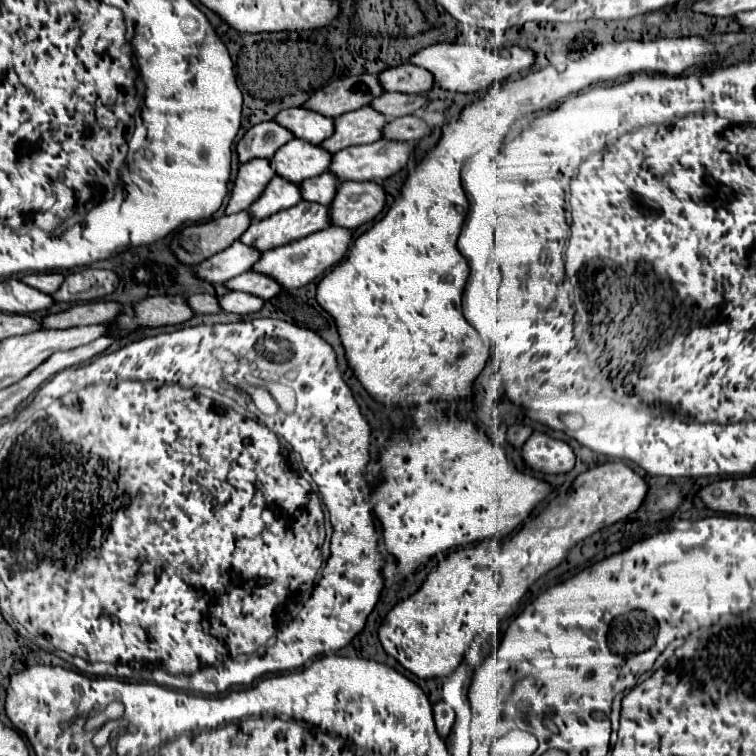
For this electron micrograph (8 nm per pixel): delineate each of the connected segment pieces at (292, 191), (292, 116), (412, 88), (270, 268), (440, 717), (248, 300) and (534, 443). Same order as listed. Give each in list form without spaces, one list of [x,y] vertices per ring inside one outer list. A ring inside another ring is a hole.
[[[274,176],[268,182],[262,196],[250,206],[250,214],[252,214],[252,218],[262,220],[262,218],[272,216],[280,210],[286,210],[298,202],[300,202],[300,186],[292,184],[290,180],[284,180],[282,176]]]
[[[286,108],[274,120],[280,120],[296,138],[308,140],[312,144],[322,144],[334,132],[334,118],[322,116],[308,108]]]
[[[402,64],[398,68],[388,68],[380,74],[380,84],[388,92],[406,92],[406,94],[424,94],[436,84],[436,78],[426,68],[416,64]]]
[[[330,226],[326,230],[314,232],[312,236],[300,238],[296,242],[284,244],[280,248],[272,248],[262,254],[260,262],[254,264],[254,270],[260,274],[268,274],[274,280],[278,280],[284,288],[298,288],[308,282],[312,282],[316,276],[324,274],[328,268],[338,264],[352,246],[352,230],[342,226]]]
[[[438,702],[438,704],[434,704],[434,720],[436,720],[438,734],[442,738],[446,738],[454,724],[454,710],[446,702]]]
[[[228,292],[220,298],[220,306],[224,312],[236,312],[236,314],[252,314],[258,312],[262,308],[264,300],[252,294],[244,294],[244,292]]]
[[[534,432],[528,442],[522,446],[522,458],[534,470],[542,470],[548,474],[562,474],[574,468],[574,452],[562,442],[546,436],[544,432]]]

